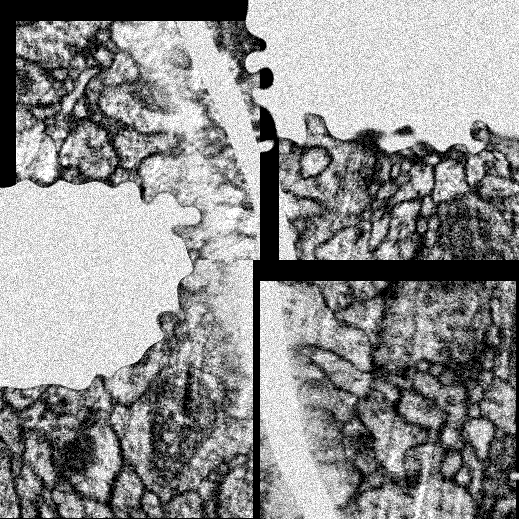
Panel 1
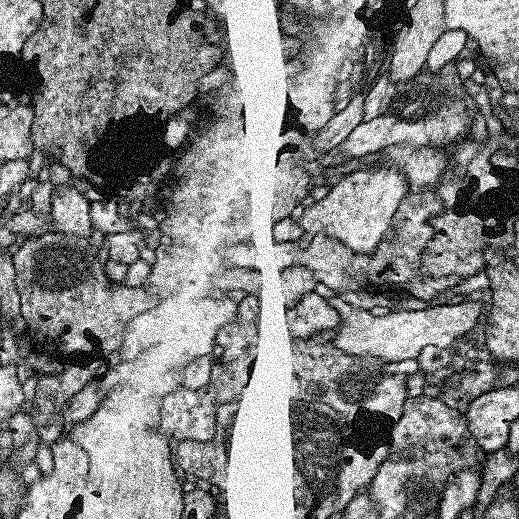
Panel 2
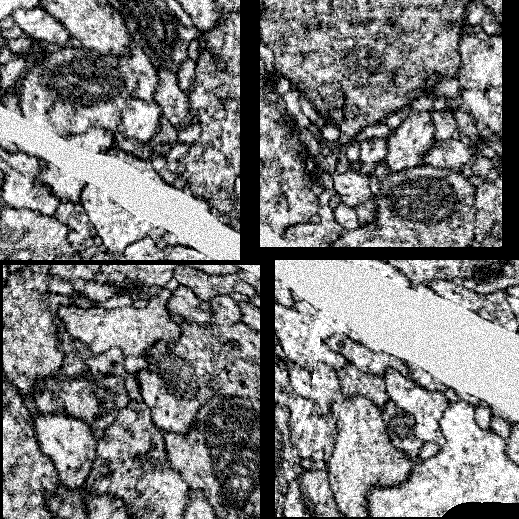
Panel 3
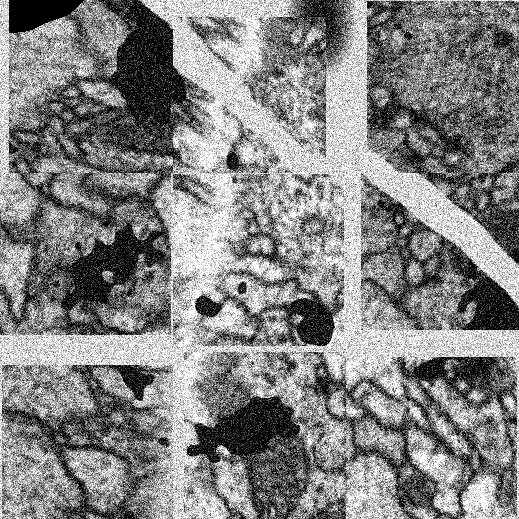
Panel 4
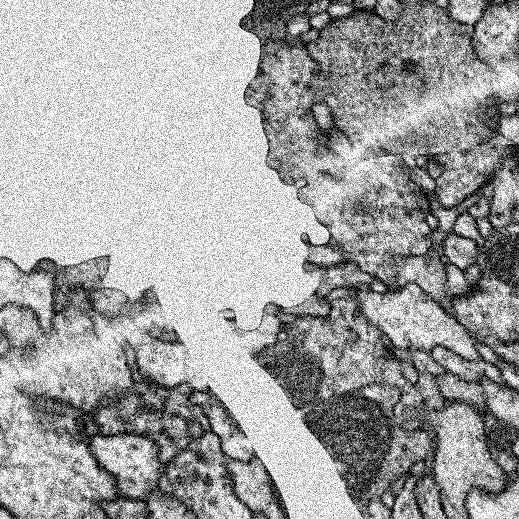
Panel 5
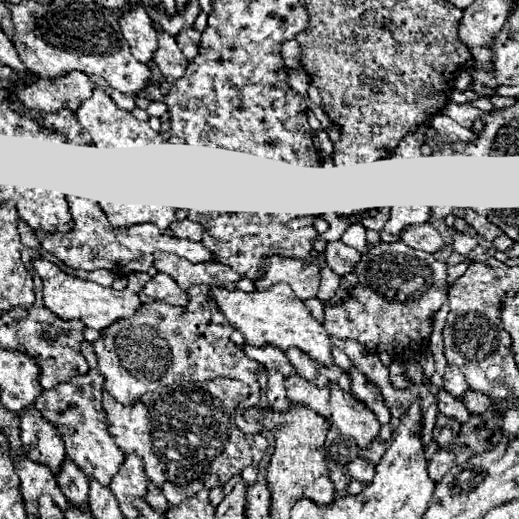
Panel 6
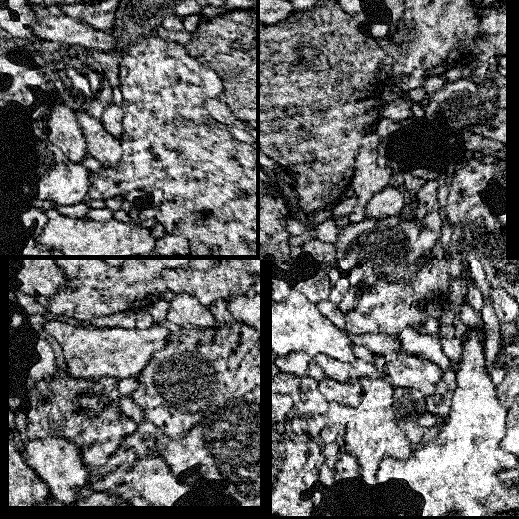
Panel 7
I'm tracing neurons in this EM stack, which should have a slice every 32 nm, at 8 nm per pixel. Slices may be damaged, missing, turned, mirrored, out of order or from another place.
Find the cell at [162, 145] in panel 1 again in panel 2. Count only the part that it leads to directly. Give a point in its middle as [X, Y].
[422, 167]

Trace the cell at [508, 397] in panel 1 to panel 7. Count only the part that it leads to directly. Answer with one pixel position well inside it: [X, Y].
[506, 309]

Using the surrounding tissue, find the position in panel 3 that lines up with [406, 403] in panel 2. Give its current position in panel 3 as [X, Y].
[146, 407]

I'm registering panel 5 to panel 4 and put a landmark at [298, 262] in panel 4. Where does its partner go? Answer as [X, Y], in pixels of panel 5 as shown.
[355, 243]

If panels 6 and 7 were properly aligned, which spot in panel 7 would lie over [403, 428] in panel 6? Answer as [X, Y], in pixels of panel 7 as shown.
[466, 371]

